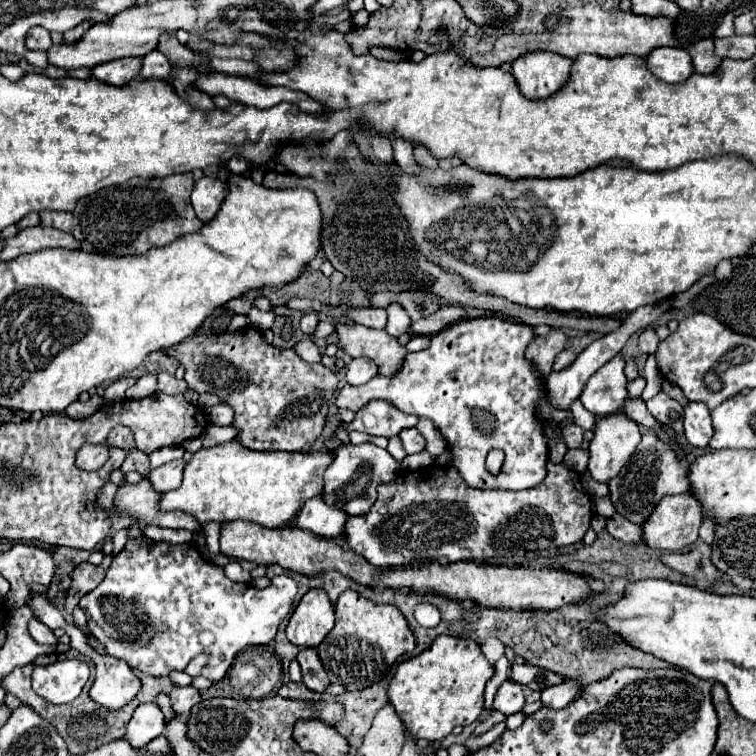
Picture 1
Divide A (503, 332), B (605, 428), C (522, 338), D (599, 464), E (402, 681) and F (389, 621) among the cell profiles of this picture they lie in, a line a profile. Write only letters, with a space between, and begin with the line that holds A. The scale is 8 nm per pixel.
A C
B D
E
F

